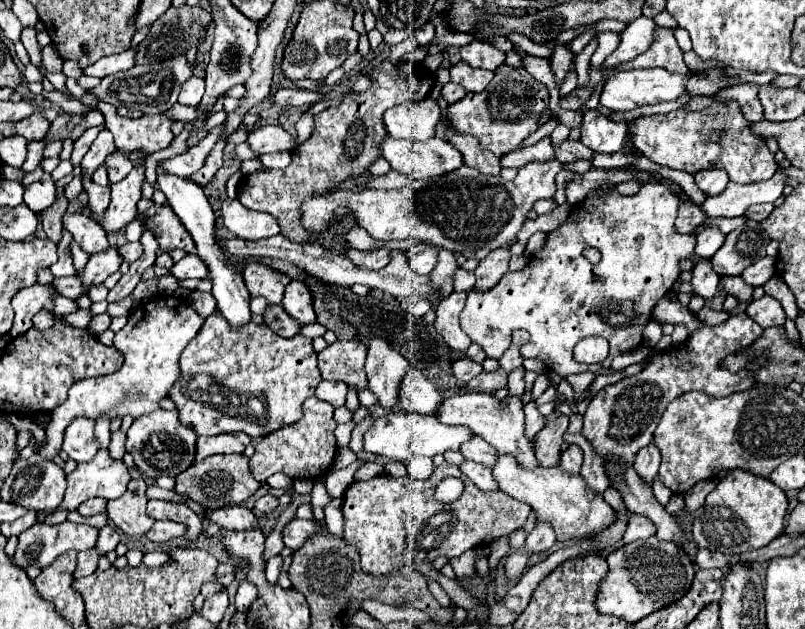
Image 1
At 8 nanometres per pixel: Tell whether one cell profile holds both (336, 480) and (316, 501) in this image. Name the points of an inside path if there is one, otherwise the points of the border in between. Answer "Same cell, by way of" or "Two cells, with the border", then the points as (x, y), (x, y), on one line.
Two cells, with the border (324, 481), (327, 490), (327, 495), (329, 495), (329, 497), (332, 498)

